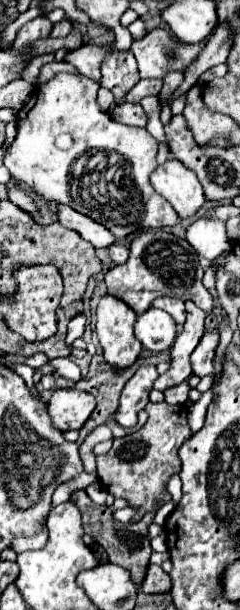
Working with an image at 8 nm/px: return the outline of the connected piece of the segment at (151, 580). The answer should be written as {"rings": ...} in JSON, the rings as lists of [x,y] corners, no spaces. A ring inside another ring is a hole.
{"rings":[[[148,564],[146,576],[140,584],[140,590],[146,594],[156,594],[156,592],[168,592],[170,590],[170,576],[156,564]]]}

